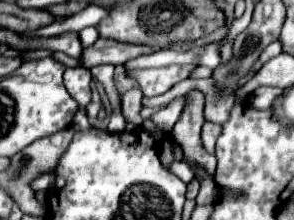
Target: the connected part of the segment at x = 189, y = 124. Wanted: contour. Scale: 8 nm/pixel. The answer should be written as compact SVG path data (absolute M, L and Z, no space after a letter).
M191 91L189 101L195 101L195 105L187 105L187 113L183 113L183 117L177 121L171 137L181 147L185 163L197 165L197 167L205 169L205 173L209 177L213 177L217 159L215 159L215 155L209 155L205 151L203 141L201 141L201 127L205 123L205 117L203 117L205 101L199 91Z

